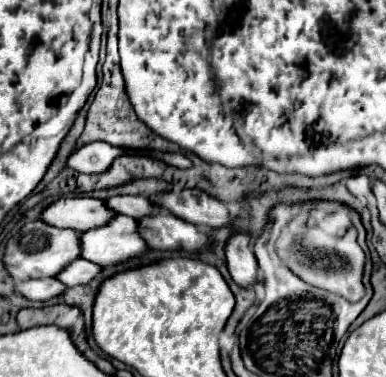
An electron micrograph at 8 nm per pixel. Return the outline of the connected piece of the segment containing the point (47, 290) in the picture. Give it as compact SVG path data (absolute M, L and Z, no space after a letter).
M38 278L38 280L26 280L26 282L18 282L16 290L28 298L28 300L50 300L60 296L66 286L62 286L62 282L58 282L58 278Z

